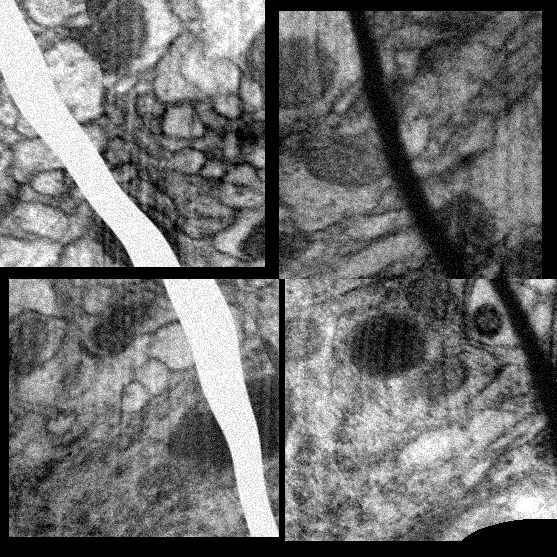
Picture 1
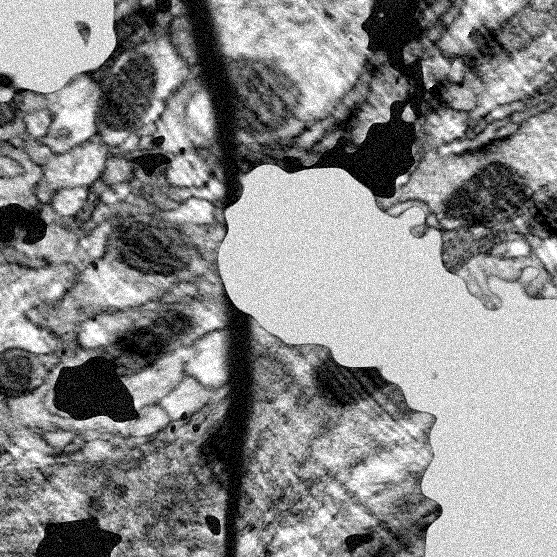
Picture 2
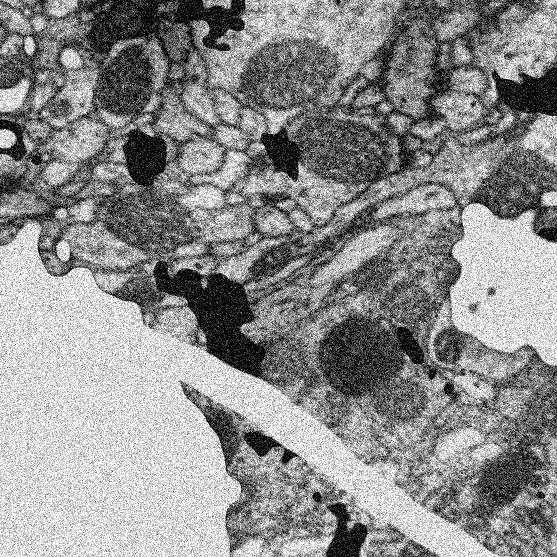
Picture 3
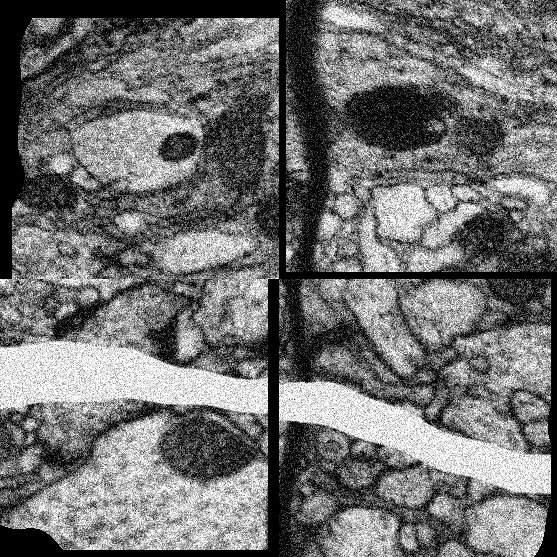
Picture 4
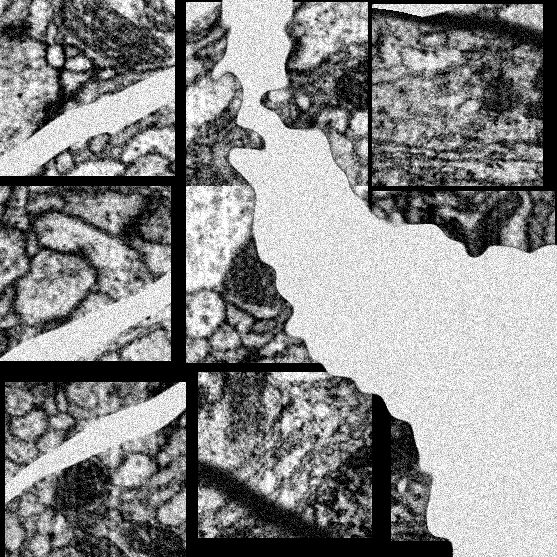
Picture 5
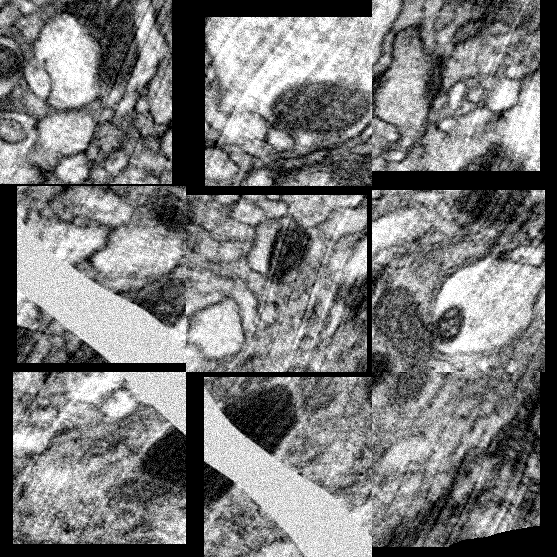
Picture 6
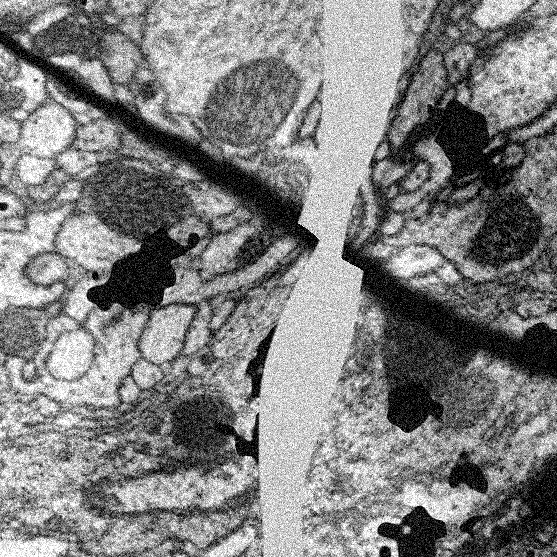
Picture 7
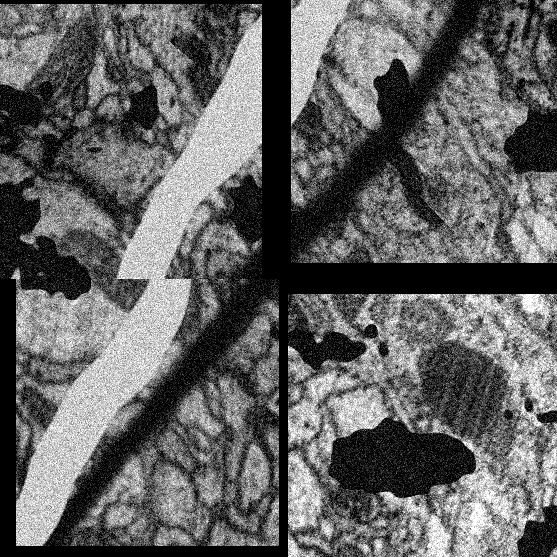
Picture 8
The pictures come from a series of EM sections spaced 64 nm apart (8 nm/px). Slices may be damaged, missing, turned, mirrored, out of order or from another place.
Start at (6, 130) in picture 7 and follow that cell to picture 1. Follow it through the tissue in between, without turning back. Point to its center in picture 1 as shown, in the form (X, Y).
(8, 136)

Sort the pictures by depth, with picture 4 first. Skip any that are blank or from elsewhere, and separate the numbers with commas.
4, 5, 8, 6, 1, 2, 3, 7

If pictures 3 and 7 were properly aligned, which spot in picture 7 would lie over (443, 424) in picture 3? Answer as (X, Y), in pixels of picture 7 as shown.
(511, 415)

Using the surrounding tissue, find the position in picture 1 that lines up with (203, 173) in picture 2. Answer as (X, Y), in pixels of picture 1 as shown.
(200, 124)

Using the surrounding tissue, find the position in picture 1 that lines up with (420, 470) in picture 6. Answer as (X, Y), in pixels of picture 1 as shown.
(453, 458)

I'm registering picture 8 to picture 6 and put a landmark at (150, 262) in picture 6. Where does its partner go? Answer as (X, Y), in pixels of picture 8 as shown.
(300, 481)

